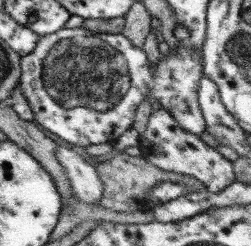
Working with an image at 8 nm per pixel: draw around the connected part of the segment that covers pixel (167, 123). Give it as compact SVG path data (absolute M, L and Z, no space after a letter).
M166 107L152 111L146 131L139 135L139 148L144 159L169 173L186 174L196 178L204 186L203 191L218 193L235 182L233 162L226 159L216 148L208 146L200 136L180 128Z

